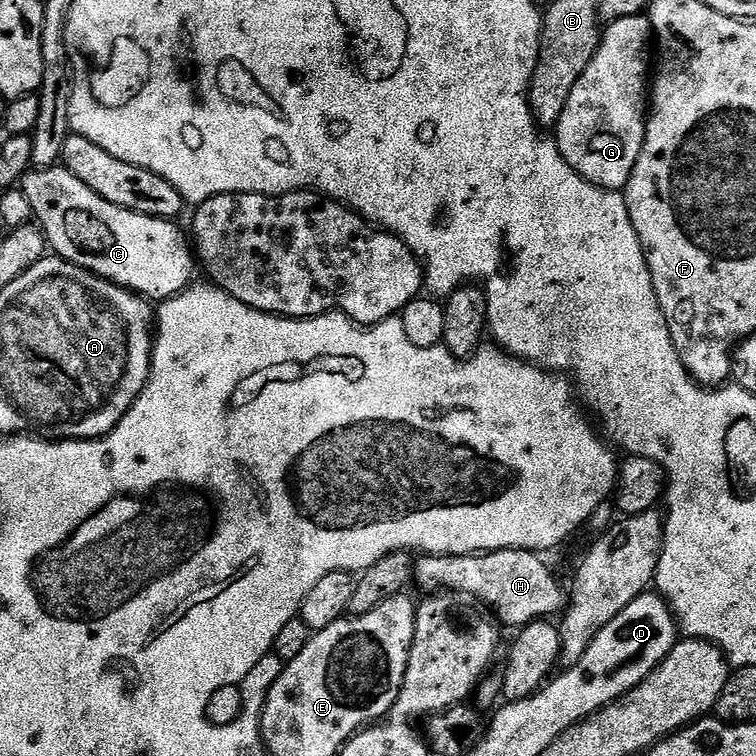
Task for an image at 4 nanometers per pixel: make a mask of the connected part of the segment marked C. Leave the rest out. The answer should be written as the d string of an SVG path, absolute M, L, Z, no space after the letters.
M63 166L29 170L24 175L22 190L26 198L30 198L35 223L44 233L47 247L55 255L69 260L71 264L77 264L80 268L85 268L87 272L93 272L95 276L112 280L123 288L129 288L131 292L152 302L170 300L189 287L193 279L191 276L194 256L190 251L189 241L186 236L184 241L183 234L175 228L177 225L173 221L157 220L154 216L143 216L114 206L106 202L106 198L94 194L94 190L86 186L86 182L78 182L78 178L74 178L74 174L70 174L70 170Z

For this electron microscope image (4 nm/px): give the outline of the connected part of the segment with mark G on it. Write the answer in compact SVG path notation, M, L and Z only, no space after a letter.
M647 15L622 18L607 25L590 66L586 66L582 78L578 78L570 94L570 102L566 102L566 110L560 115L560 123L554 129L556 145L568 165L582 179L597 184L599 188L623 190L638 162L638 154L644 145L646 113L650 108L650 64L648 68L648 56L644 51L653 36L652 22Z

